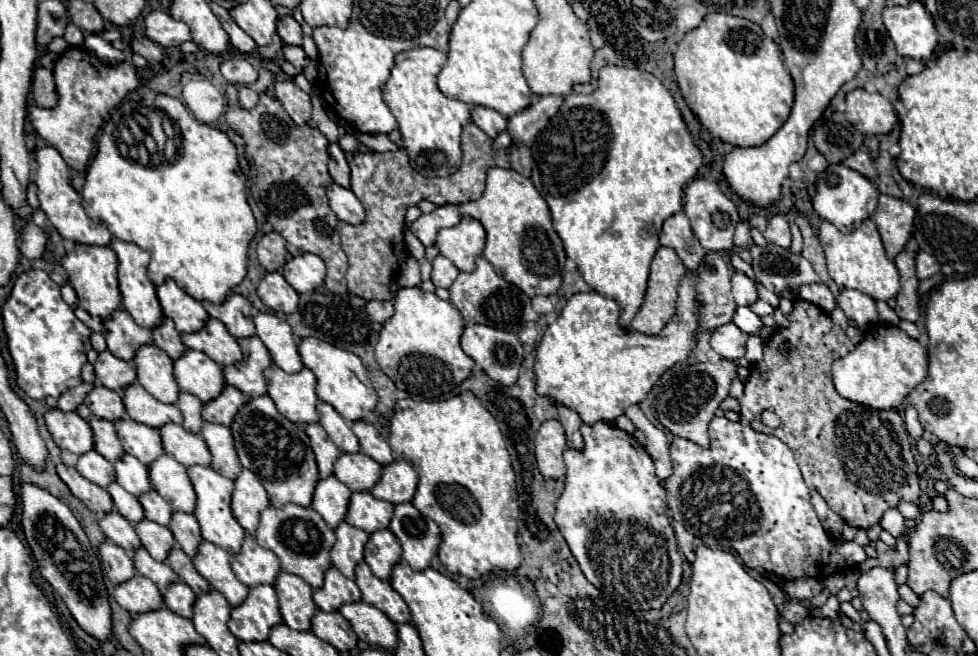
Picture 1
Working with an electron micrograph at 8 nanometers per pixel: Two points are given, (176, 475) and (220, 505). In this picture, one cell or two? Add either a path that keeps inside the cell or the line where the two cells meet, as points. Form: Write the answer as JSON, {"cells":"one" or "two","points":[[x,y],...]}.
{"cells":"two","points":[[187,468],[187,472],[190,476],[192,485],[194,486],[196,496],[195,511],[193,512],[193,514]]}

